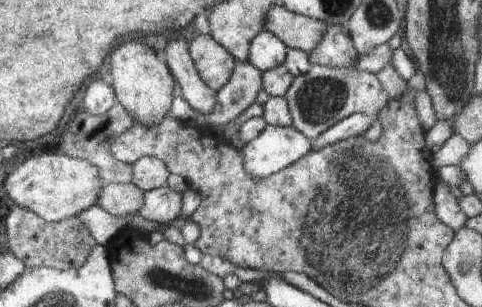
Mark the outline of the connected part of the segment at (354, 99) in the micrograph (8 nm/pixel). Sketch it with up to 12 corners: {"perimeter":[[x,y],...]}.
{"perimeter":[[312,65],[282,97],[309,140],[353,113],[374,121],[391,99],[376,74]]}

